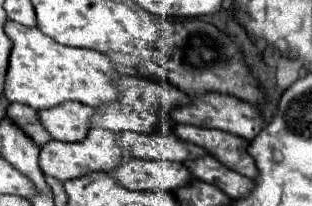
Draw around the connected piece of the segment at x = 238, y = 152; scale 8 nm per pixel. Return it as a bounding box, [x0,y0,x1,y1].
[173,124,257,178]

